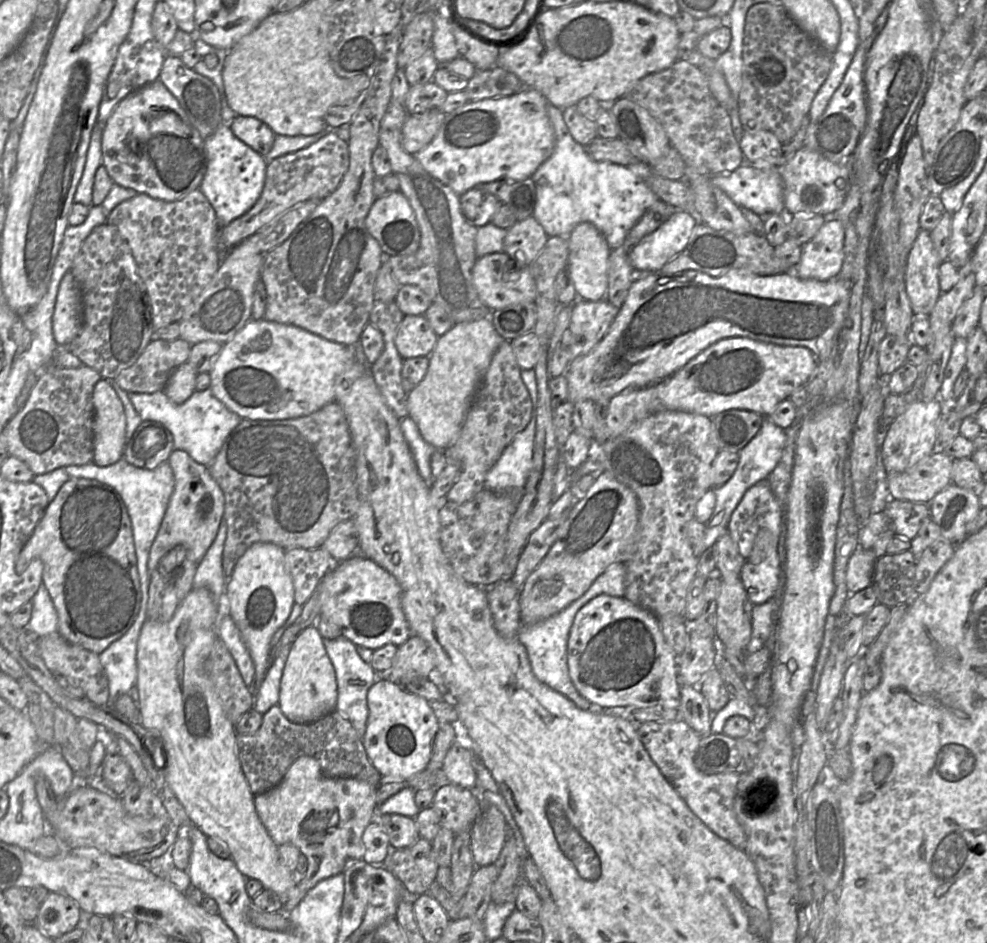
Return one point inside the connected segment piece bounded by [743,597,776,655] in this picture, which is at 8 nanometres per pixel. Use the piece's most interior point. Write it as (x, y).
(761, 614)

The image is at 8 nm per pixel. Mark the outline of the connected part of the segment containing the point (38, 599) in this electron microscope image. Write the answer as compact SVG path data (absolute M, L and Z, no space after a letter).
M43 584L40 585L31 602L31 618L24 628L39 636L58 633L58 615L49 592Z

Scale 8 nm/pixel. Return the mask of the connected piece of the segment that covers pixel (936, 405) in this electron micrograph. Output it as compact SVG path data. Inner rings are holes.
M919 398L910 404L907 409L890 424L885 432L884 439L879 449L886 475L890 473L903 472L938 449L936 423L942 411L943 403L939 399L924 401Z

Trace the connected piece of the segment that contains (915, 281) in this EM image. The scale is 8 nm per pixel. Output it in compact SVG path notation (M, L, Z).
M920 229L906 260L906 292L915 316L928 316L942 294L939 268L942 261L930 231Z

